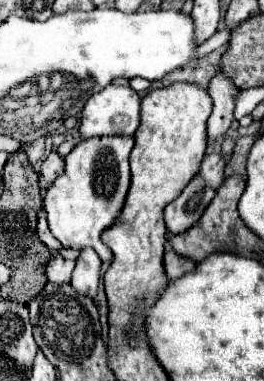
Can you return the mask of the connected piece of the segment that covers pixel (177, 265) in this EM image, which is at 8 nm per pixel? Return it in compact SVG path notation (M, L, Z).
M166 247L166 253L164 253L164 267L166 267L166 275L168 279L176 279L188 271L194 269L194 261L188 259L188 257L182 257L182 255L176 255L176 251L172 251L170 247Z

